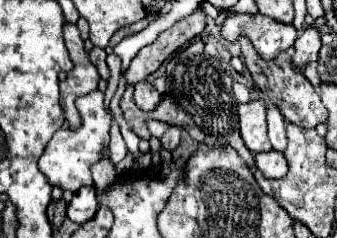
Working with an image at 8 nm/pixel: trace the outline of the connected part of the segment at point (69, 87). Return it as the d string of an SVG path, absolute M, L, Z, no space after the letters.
M74 24L64 26L64 40L66 48L70 52L70 58L74 62L74 70L68 72L68 78L60 82L60 104L64 108L64 116L70 122L70 128L80 126L80 116L76 112L74 100L78 96L84 96L98 88L98 70L88 60L88 54L84 50L84 42L78 34L78 28Z

